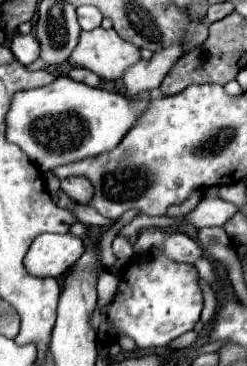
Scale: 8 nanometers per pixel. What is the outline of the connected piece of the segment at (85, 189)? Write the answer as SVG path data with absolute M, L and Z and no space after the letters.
M74 176L64 178L64 180L62 180L62 190L64 190L72 200L76 200L76 202L80 202L80 204L90 202L92 192L94 192L90 180L88 180L88 178L78 178L78 176L76 176L76 178L74 178Z

